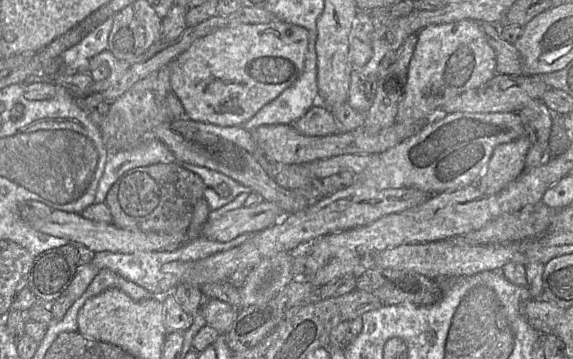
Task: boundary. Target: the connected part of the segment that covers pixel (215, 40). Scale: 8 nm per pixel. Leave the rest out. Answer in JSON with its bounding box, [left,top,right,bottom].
[171,21,308,126]

